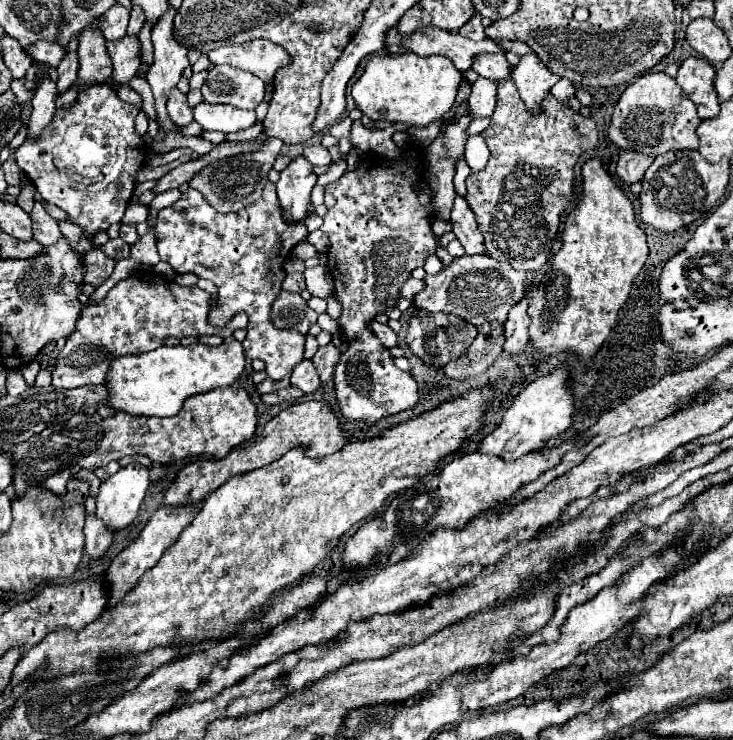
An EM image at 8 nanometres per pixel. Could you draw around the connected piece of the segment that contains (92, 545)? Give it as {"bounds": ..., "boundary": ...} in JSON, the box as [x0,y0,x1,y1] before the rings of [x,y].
{"bounds":[85,517,113,559],"boundary":[[[87,517],[87,521],[85,521],[85,543],[87,543],[85,551],[91,559],[101,559],[107,553],[111,539],[113,539],[113,535],[103,525],[101,519]]]}

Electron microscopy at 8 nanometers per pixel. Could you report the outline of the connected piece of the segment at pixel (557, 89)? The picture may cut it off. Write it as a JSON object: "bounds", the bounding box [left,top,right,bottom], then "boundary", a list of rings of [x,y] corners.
{"bounds":[551,79,575,107],"boundary":[[[561,79],[561,83],[557,83],[553,89],[551,89],[551,95],[559,101],[559,103],[563,103],[565,107],[569,107],[569,99],[573,99],[575,97],[575,85],[571,83],[571,81],[567,81],[567,79]]]}

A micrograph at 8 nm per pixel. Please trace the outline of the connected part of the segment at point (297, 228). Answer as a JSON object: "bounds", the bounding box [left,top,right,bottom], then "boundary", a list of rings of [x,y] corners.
{"bounds":[155,183,307,381],"boundary":[[[273,183],[265,185],[263,197],[257,203],[237,213],[219,213],[203,195],[199,195],[199,191],[187,189],[177,203],[157,213],[155,233],[161,261],[167,261],[175,273],[193,271],[219,287],[217,307],[211,309],[207,317],[211,325],[224,326],[239,311],[249,315],[243,349],[249,359],[265,361],[267,377],[281,381],[299,365],[299,361],[303,361],[305,335],[281,331],[269,321],[269,307],[285,279],[283,255],[289,255],[291,249],[307,237],[303,223],[287,225],[283,221]]]}

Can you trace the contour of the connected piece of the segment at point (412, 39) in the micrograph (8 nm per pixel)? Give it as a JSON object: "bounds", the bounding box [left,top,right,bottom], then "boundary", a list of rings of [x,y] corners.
{"bounds":[385,27,507,73],"boundary":[[[397,27],[389,29],[387,33],[387,43],[385,47],[389,51],[397,51],[397,53],[405,53],[405,51],[413,51],[417,55],[443,55],[447,59],[451,59],[451,63],[463,73],[467,69],[471,69],[471,63],[475,59],[475,55],[481,53],[501,53],[505,55],[507,51],[503,51],[493,39],[483,39],[483,41],[471,41],[467,37],[461,37],[459,33],[449,33],[449,31],[439,31],[437,27],[427,27],[421,31],[415,31],[409,37],[399,37]]]}

